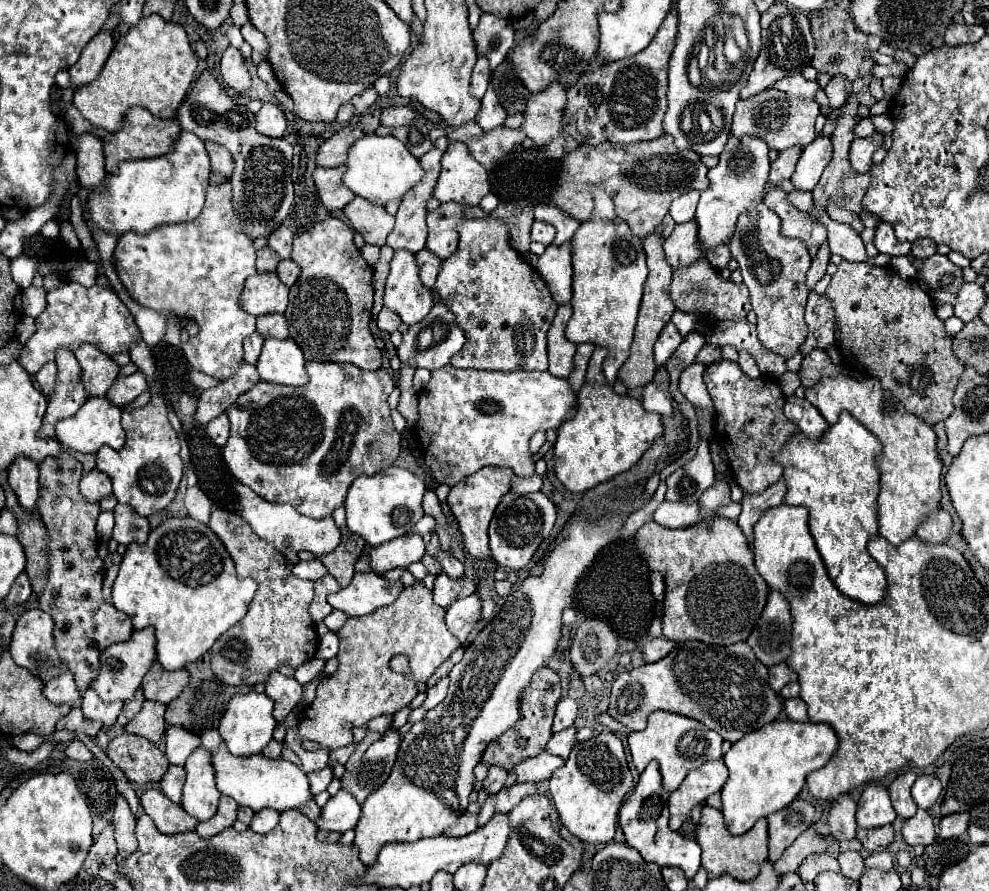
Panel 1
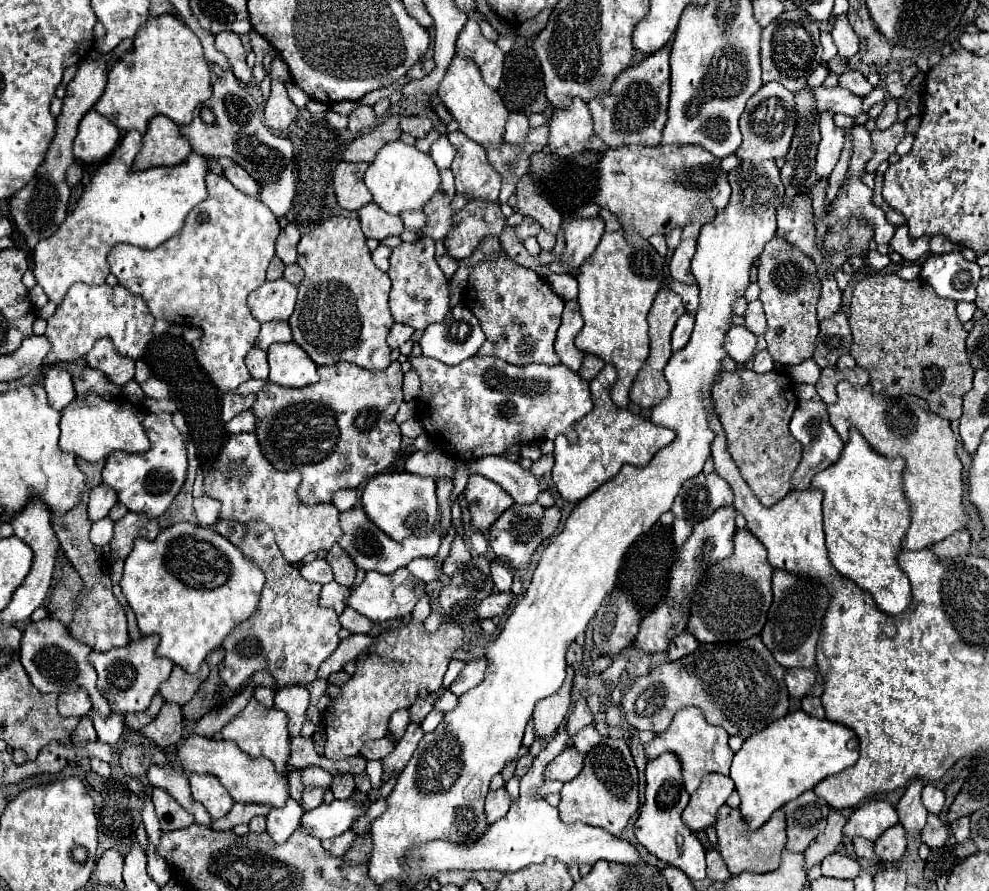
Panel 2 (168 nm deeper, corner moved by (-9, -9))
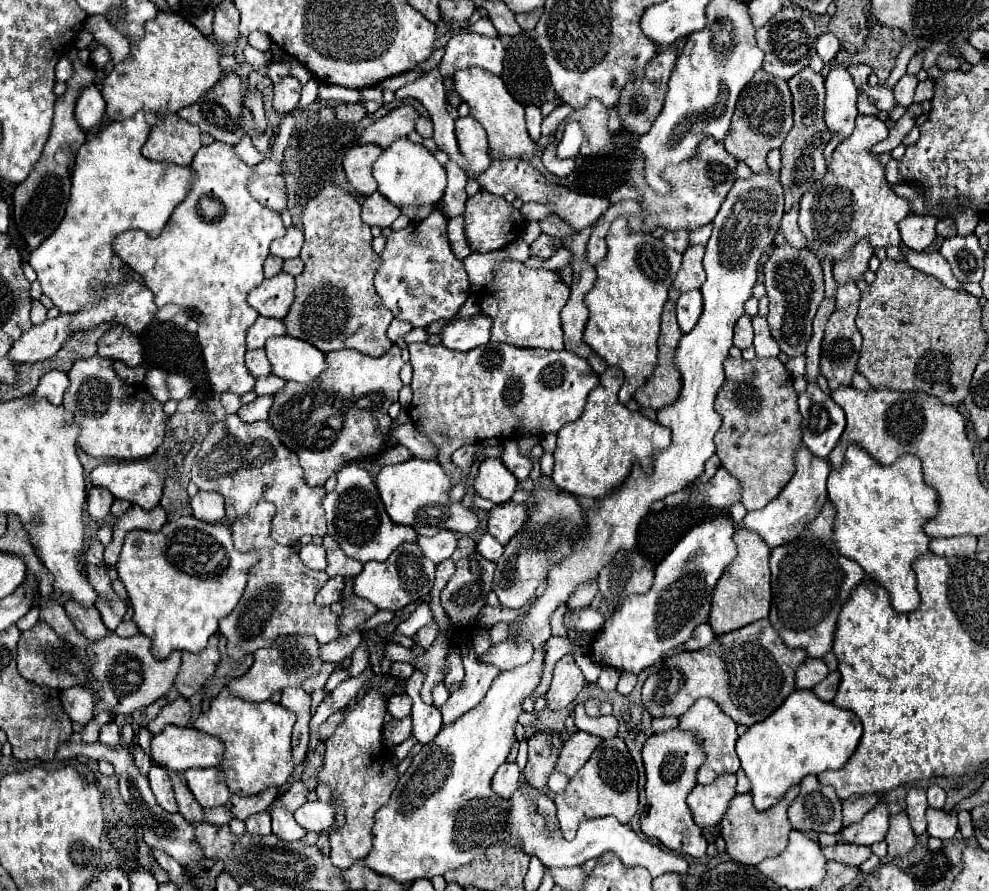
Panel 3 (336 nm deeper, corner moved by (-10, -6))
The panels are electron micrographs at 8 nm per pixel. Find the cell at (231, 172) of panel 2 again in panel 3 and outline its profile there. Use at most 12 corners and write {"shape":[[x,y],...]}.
{"shape":[[282,175],[252,177],[248,191],[262,205],[282,213]]}

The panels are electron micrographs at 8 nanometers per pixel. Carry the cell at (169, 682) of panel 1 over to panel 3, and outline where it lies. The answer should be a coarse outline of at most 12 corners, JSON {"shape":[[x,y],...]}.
{"shape":[[218,637],[202,653],[184,651],[174,681],[176,691],[190,699],[214,673]]}

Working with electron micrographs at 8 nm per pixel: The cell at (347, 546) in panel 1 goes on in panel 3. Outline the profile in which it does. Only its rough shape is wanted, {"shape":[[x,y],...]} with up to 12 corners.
{"shape":[[330,535],[324,537],[326,573],[356,577],[362,563],[348,557]]}

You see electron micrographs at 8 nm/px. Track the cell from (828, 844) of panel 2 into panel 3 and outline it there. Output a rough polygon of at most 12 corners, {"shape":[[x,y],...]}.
{"shape":[[880,795],[848,797],[842,801],[842,825],[864,817]]}

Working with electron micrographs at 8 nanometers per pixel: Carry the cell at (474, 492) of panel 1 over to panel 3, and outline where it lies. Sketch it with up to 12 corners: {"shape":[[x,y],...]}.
{"shape":[[484,459],[476,493],[496,505],[510,501],[518,483],[500,459]]}

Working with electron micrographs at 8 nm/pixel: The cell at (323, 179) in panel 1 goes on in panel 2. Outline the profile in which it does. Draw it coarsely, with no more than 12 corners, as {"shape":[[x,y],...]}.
{"shape":[[339,162],[333,176],[337,202],[359,210],[371,202],[363,182],[367,162]]}

